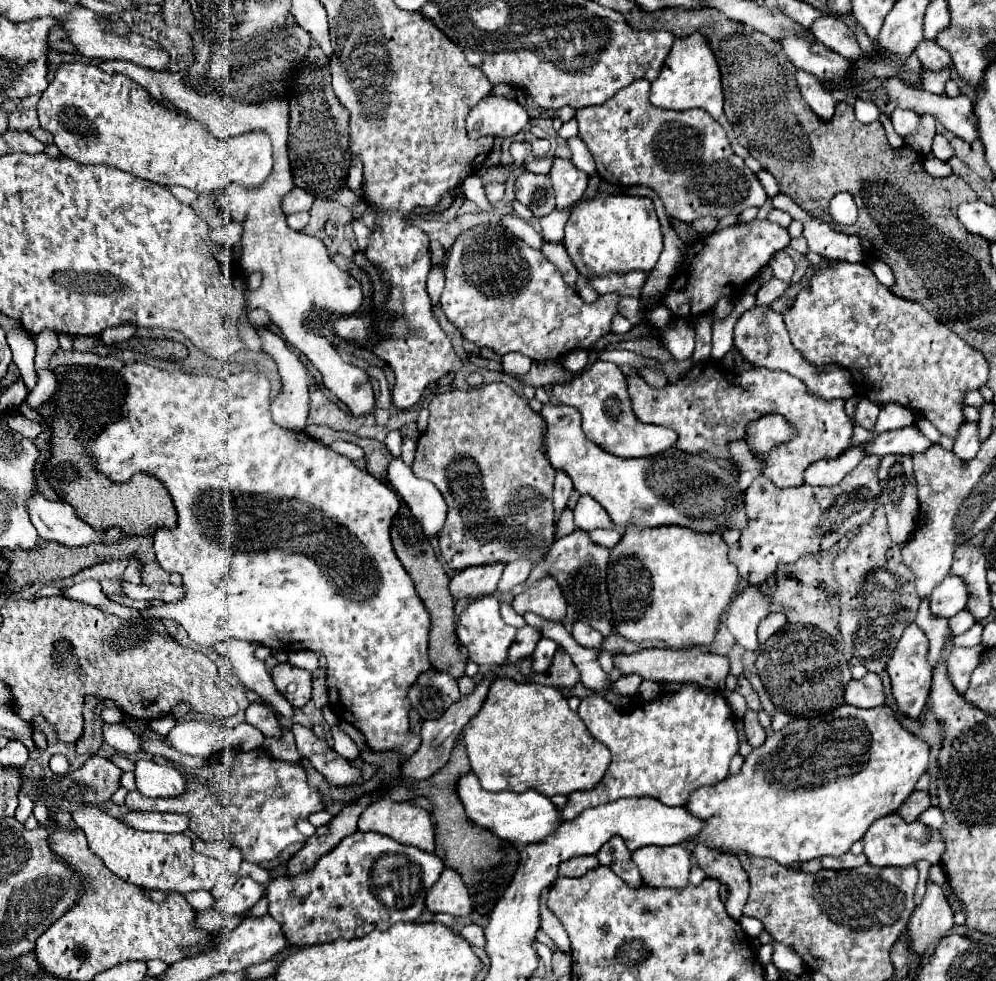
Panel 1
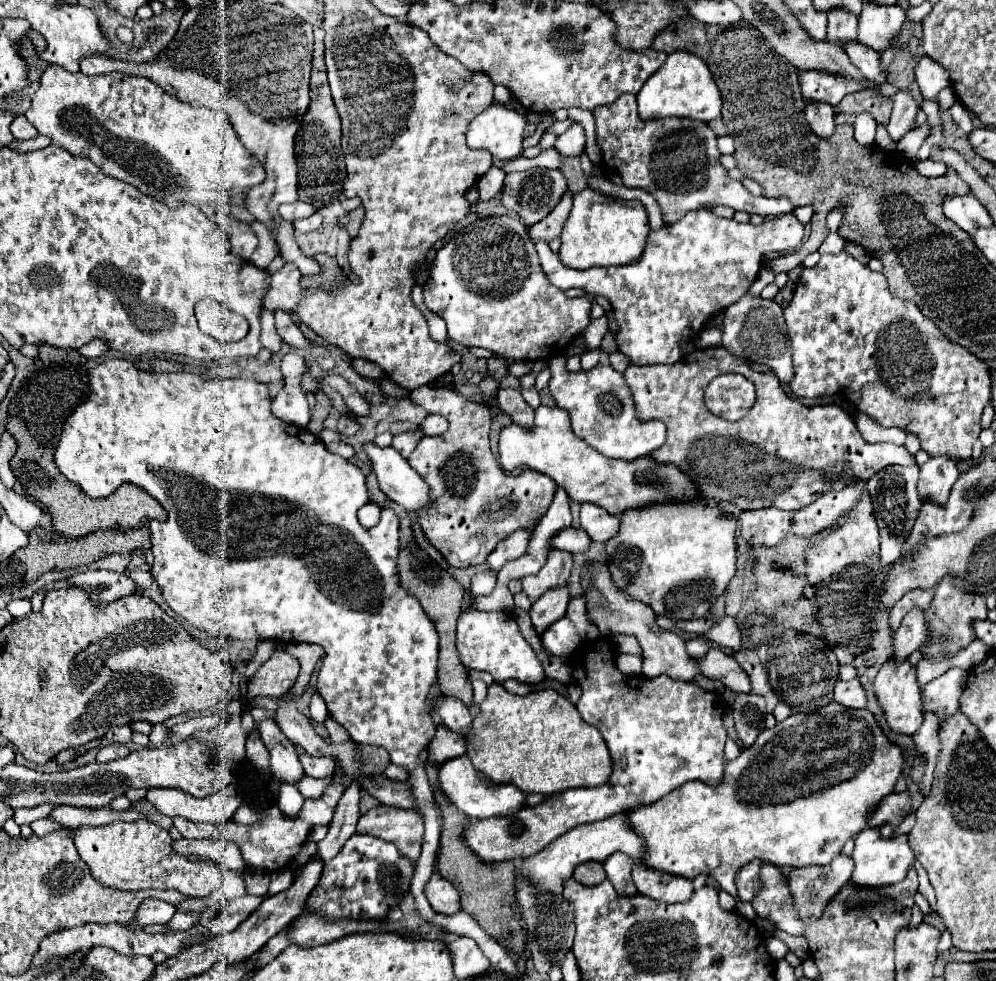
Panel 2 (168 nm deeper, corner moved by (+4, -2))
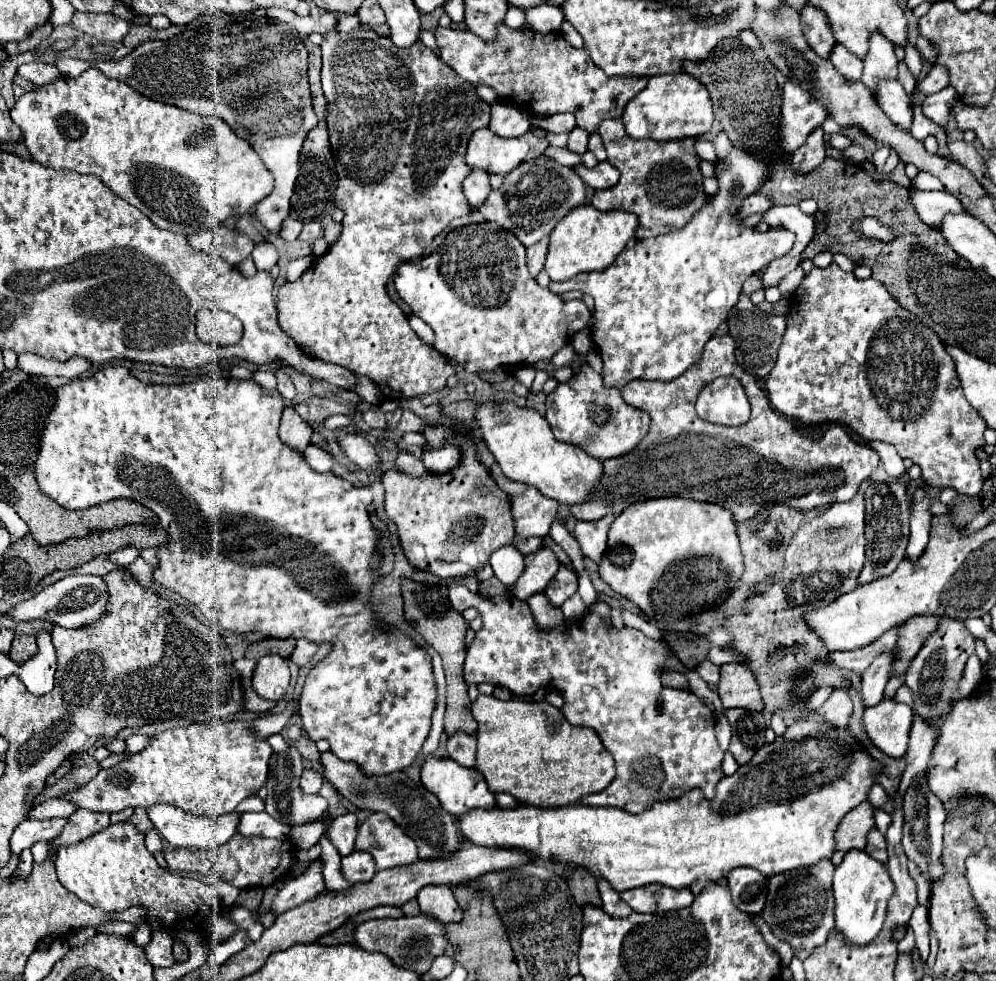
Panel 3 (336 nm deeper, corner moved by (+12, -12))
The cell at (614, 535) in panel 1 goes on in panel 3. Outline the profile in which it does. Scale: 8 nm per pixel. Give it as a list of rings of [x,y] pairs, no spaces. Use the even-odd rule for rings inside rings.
[[[515,537],[513,539],[513,545],[515,549],[519,549],[523,555],[529,555],[529,553],[535,553],[543,547],[543,541],[539,537],[529,537],[529,539],[523,539],[523,537]]]

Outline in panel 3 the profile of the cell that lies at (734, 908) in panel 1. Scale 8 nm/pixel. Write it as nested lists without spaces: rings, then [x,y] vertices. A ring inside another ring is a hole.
[[[737,867],[729,871],[727,883],[739,909],[745,913],[761,913],[767,897],[767,877],[763,877],[757,869]]]

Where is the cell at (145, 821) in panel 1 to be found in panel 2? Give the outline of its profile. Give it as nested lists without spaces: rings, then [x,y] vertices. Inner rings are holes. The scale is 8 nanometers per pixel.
[[[59,805],[51,811],[49,815],[51,819],[55,819],[57,823],[63,823],[63,827],[69,829],[77,829],[81,825],[109,825],[115,821],[123,821],[123,823],[133,823],[133,821],[141,821],[147,819],[147,815],[135,811],[135,809],[127,809],[127,811],[113,811],[109,805],[103,809],[79,809],[79,807],[69,807],[69,805]]]

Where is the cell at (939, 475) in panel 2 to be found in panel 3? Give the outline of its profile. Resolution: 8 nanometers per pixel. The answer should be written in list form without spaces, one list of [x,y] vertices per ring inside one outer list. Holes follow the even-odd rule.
[[[925,487],[919,489],[913,495],[913,505],[911,505],[911,537],[909,537],[909,545],[907,545],[907,559],[909,561],[917,561],[927,543],[929,543],[929,529],[931,529],[931,519],[933,515],[929,513],[929,505],[933,501],[927,497]]]

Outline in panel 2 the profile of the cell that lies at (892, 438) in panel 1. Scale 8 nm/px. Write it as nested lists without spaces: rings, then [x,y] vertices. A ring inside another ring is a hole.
[[[723,347],[695,349],[687,353],[681,361],[673,365],[629,365],[623,373],[635,403],[637,419],[661,419],[667,425],[667,441],[655,453],[651,453],[661,463],[677,463],[683,473],[703,491],[705,497],[721,501],[735,501],[739,509],[759,509],[759,507],[779,507],[779,509],[799,509],[813,501],[813,495],[845,487],[851,479],[867,481],[871,475],[887,465],[915,465],[915,455],[911,455],[903,445],[893,443],[867,443],[855,427],[855,421],[839,405],[801,405],[799,399],[789,397],[773,371],[757,373],[745,365],[743,359],[731,355]],[[725,373],[745,375],[755,385],[755,405],[749,413],[735,421],[723,421],[705,407],[705,389],[717,377]]]

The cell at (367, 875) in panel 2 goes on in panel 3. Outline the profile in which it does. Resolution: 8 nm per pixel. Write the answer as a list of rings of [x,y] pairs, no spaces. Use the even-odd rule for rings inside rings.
[[[357,851],[341,859],[341,871],[351,885],[361,881],[371,881],[371,877],[375,875],[375,861],[369,853]]]

